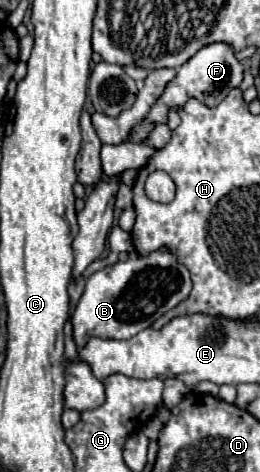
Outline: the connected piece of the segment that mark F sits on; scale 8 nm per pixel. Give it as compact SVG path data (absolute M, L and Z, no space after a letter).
M226 43L204 45L194 57L190 57L190 61L186 61L186 63L178 69L176 77L166 85L164 93L162 93L162 95L156 99L156 103L150 107L148 115L146 115L142 121L138 121L138 123L130 129L126 141L128 141L128 143L146 143L146 139L148 139L148 135L150 135L150 129L154 129L154 125L168 123L168 113L170 113L170 109L180 111L182 105L186 105L188 99L198 99L198 101L200 101L202 105L206 105L206 107L216 107L218 103L222 103L222 101L228 97L230 89L240 87L242 79L244 79L244 65L242 65L242 61L236 59L236 51L230 49L230 45L226 45Z

